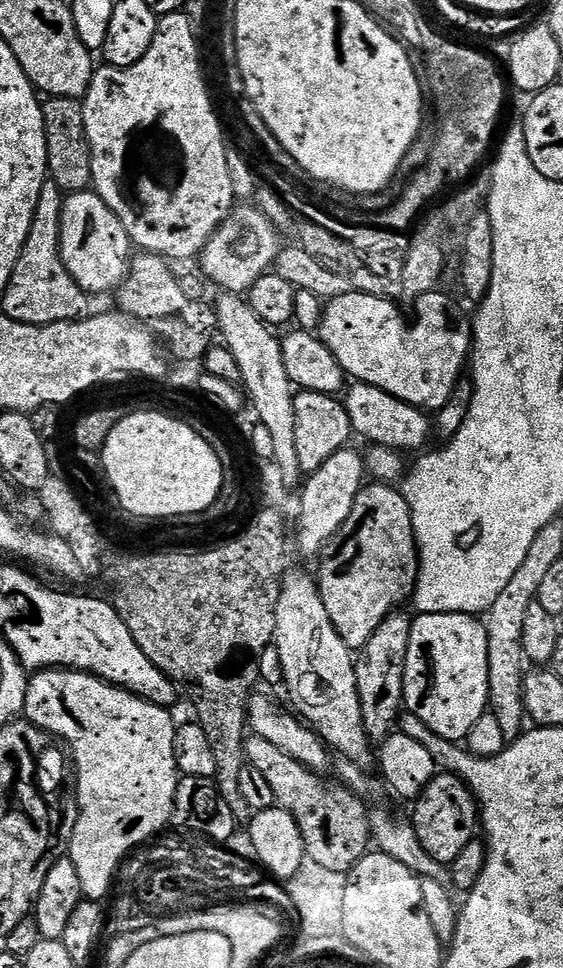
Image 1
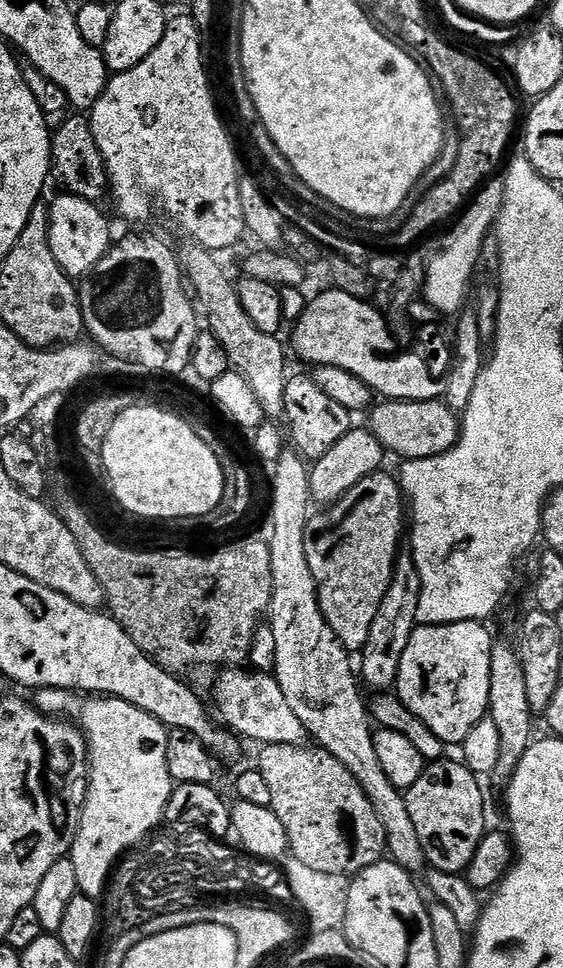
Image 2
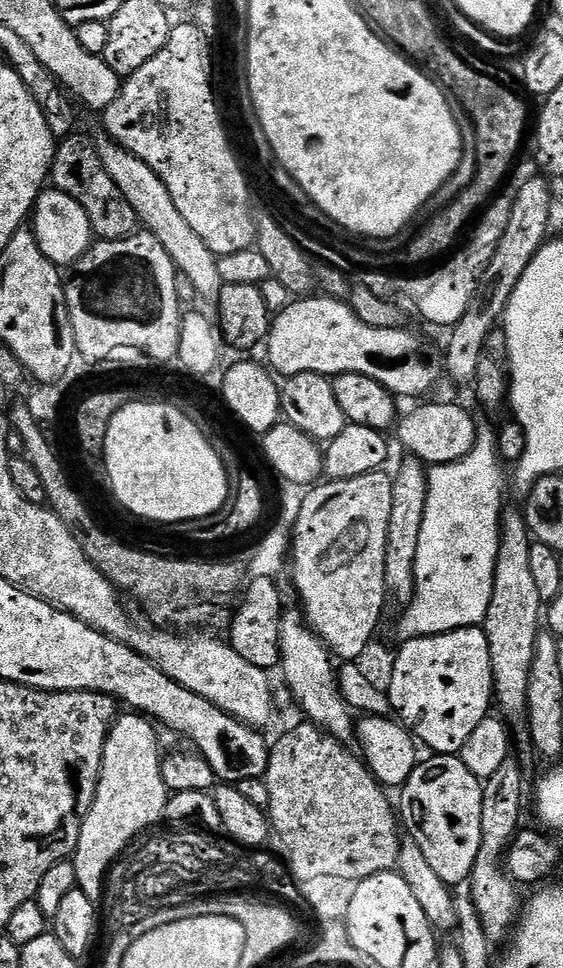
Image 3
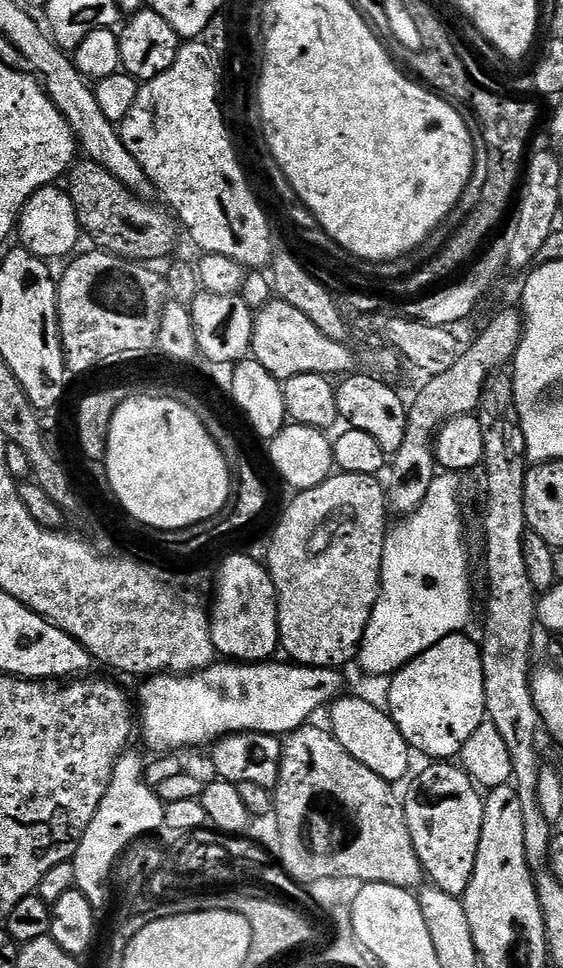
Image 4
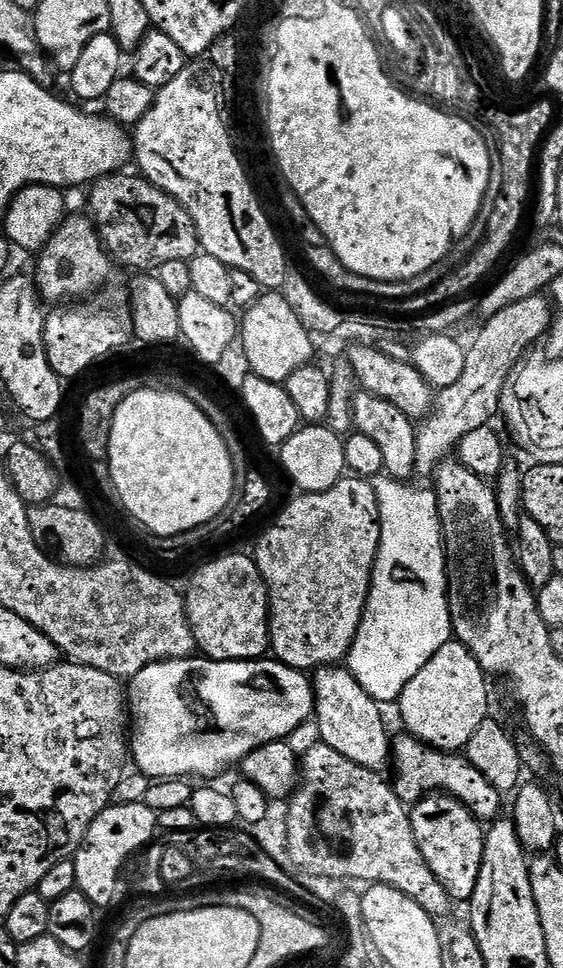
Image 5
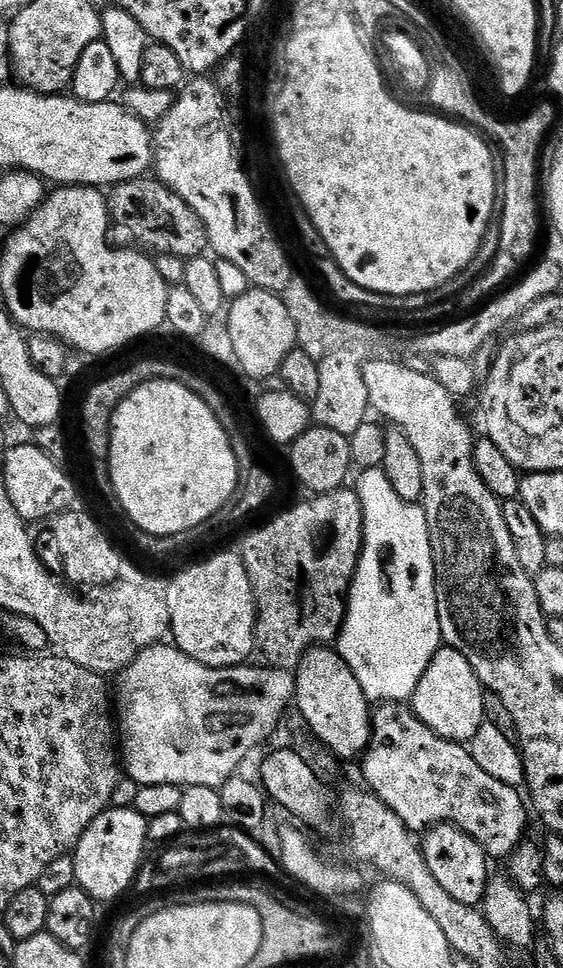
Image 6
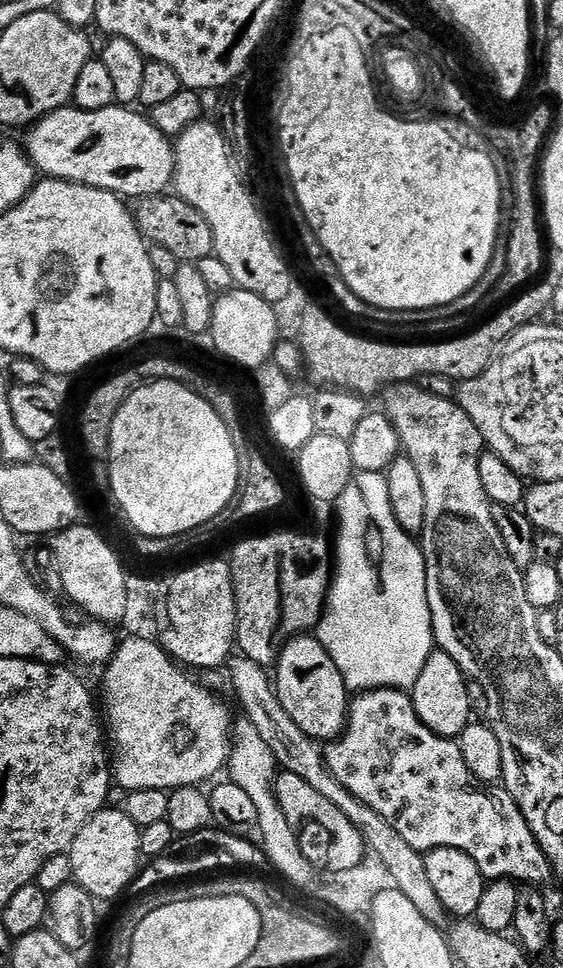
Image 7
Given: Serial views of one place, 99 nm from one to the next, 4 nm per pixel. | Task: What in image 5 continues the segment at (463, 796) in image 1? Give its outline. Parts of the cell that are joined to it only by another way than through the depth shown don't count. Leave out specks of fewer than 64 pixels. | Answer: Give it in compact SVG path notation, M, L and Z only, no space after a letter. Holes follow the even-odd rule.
M443 794L425 796L411 805L410 815L418 850L422 850L422 858L426 858L426 866L430 866L434 878L442 882L453 902L468 902L482 865L485 825L462 802Z

